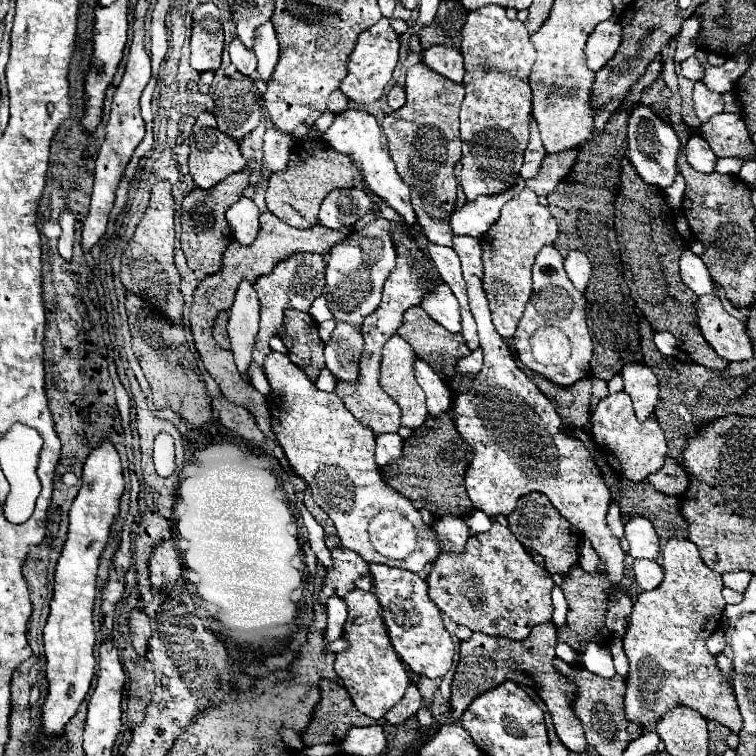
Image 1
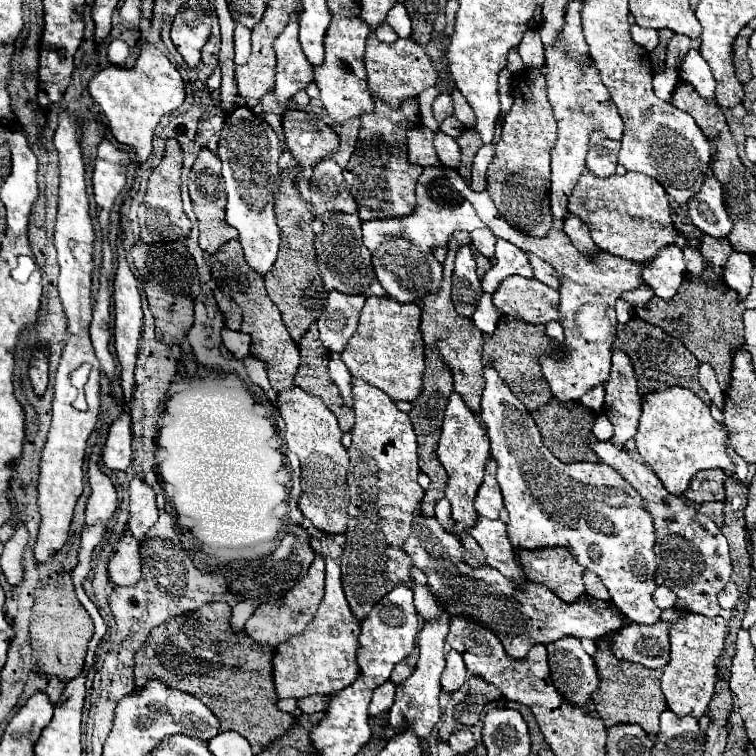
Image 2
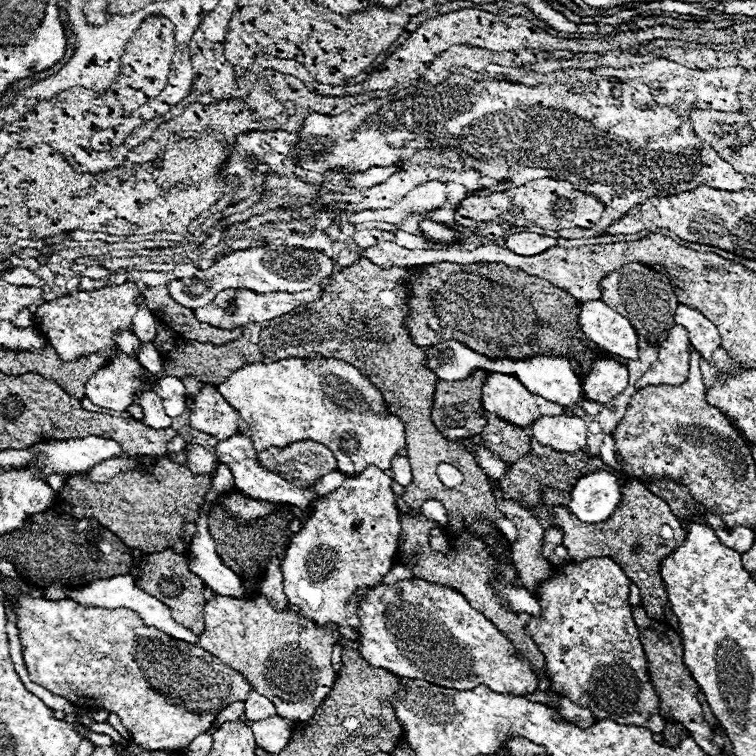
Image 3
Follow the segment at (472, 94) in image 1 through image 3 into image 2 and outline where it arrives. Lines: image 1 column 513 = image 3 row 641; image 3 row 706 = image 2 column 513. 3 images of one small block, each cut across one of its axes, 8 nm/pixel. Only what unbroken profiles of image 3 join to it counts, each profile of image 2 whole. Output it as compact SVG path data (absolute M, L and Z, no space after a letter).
M520 72L514 76L512 82L512 96L514 106L504 116L502 134L496 142L496 154L492 164L488 166L488 192L498 208L498 212L518 230L530 234L532 238L542 238L552 228L552 214L550 214L550 150L554 148L556 140L556 120L552 114L552 106L546 96L546 80L538 76L532 86L526 84L526 74Z

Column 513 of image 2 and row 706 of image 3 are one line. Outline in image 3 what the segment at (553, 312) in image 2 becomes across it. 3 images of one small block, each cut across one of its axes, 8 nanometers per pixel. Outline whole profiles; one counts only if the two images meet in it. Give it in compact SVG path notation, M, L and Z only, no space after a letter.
M216 594L206 602L206 630L198 640L200 648L244 674L256 692L276 704L278 716L292 722L308 720L334 686L334 644L332 628L320 628L288 606L274 610L272 602L260 594L248 598Z

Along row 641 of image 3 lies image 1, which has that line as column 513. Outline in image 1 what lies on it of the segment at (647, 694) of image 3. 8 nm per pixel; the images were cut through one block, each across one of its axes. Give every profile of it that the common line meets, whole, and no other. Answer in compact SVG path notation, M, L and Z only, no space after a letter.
M496 520L488 532L470 536L462 554L440 554L426 582L430 600L454 622L474 632L524 640L536 624L552 620L550 574L536 566L510 528Z

